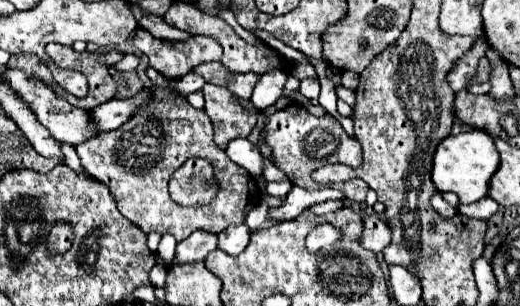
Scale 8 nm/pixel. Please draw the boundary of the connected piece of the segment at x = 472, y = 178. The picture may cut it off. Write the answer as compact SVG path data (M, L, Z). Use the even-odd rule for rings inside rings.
M466 131L460 135L450 135L444 139L434 155L432 181L438 191L452 191L458 195L460 203L476 203L488 195L490 179L498 171L500 155L496 151L494 139L484 131Z

